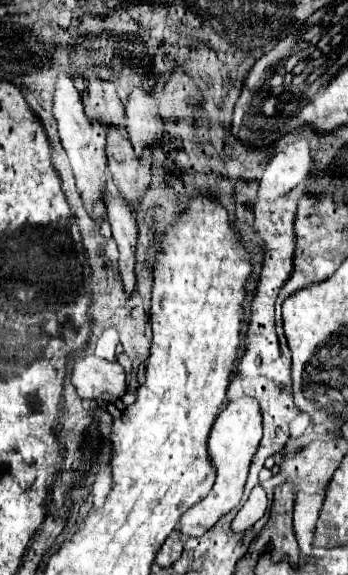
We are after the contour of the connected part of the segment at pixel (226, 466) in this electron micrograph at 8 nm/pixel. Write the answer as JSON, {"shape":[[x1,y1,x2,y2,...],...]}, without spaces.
{"shape":[[242,396,234,402,228,402,226,408,218,414,210,432,210,440,208,440,208,450,216,466,216,482,210,490,210,496,206,496,200,504,194,504,192,508,188,508,188,512,184,512,180,520,180,532,184,536,202,536,212,524,216,524,220,516,236,508,236,504,242,498,248,468,260,444,260,438,262,438,260,404,256,404,256,400,252,400,250,396]]}

